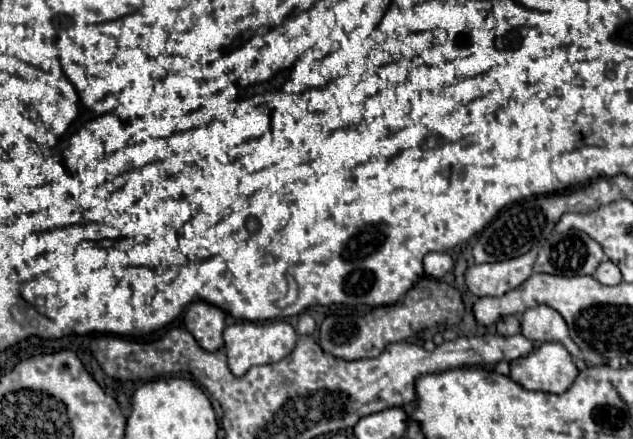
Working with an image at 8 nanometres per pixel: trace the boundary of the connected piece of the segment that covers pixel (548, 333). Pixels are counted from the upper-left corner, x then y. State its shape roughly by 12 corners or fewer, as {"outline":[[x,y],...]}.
{"outline":[[549,306],[523,314],[523,332],[533,342],[561,342],[580,360],[561,314]]}

